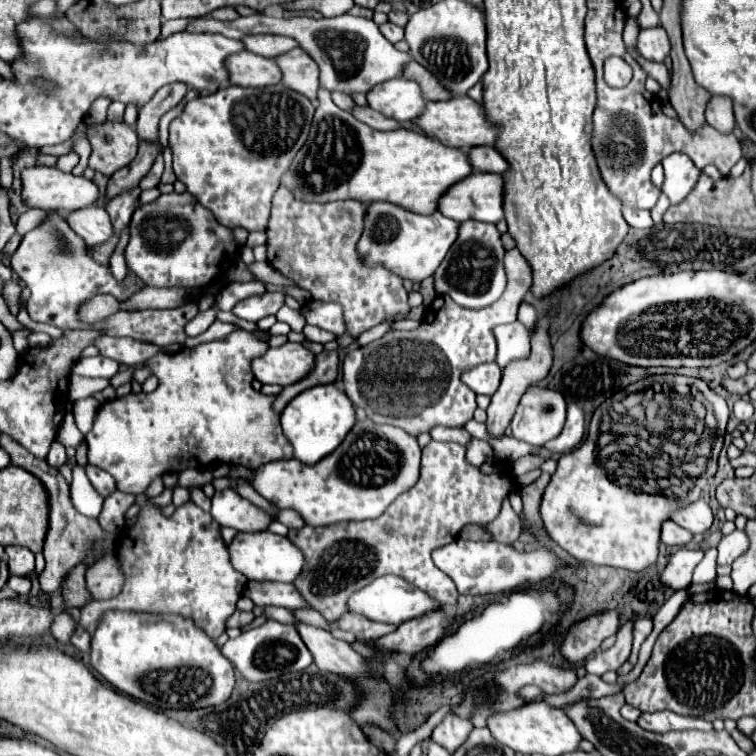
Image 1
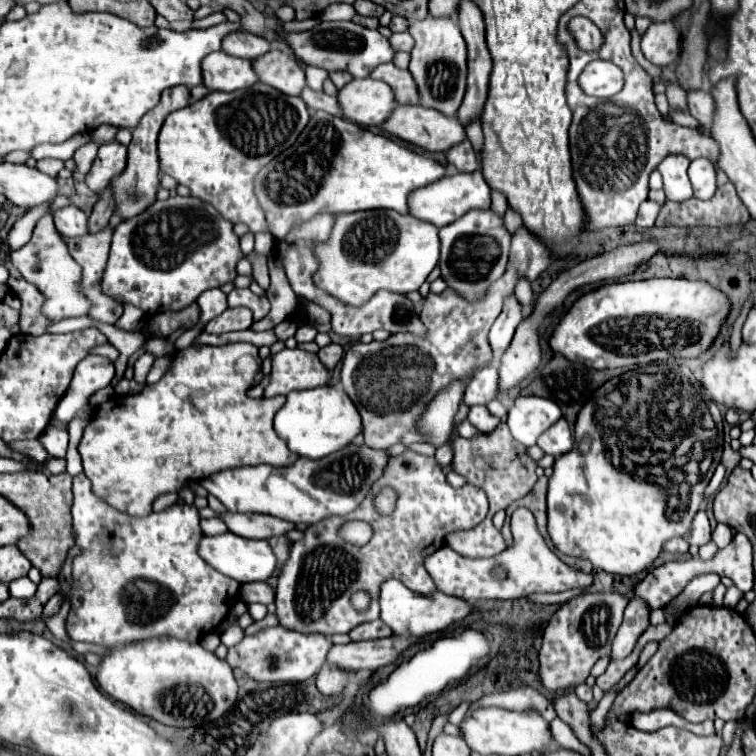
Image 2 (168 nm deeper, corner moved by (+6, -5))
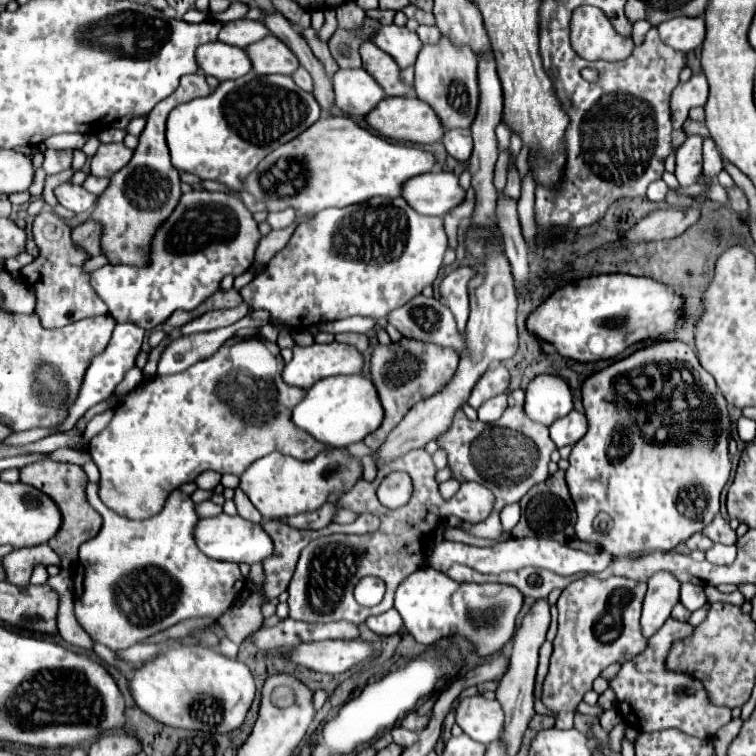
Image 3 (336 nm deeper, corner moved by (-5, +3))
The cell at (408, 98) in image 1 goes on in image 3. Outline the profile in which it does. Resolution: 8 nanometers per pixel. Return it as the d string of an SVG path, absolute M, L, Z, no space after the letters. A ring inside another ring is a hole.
M338 69L332 85L336 105L350 117L362 117L386 97L382 87L364 69Z

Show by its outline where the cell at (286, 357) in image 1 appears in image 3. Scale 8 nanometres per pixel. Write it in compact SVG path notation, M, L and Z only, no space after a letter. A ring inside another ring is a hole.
M314 343L310 347L296 345L292 361L284 367L284 381L288 385L310 389L316 381L332 375L350 375L360 373L364 367L364 355L352 345Z

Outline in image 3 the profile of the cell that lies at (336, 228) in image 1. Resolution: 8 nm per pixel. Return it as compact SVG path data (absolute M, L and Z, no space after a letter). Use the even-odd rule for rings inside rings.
M416 295L414 299L410 299L404 307L394 309L388 315L388 323L394 325L404 337L414 339L414 341L424 341L424 343L436 343L436 345L444 345L450 349L456 349L456 353L464 353L464 333L460 333L456 329L456 319L452 317L452 313L446 309L446 305L434 297L424 297L424 295Z

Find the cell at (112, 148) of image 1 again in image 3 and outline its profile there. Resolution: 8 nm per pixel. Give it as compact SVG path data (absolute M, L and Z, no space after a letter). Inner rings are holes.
M123 142L101 144L92 157L90 171L96 177L112 177L116 171L120 171L128 161L132 159L132 151Z

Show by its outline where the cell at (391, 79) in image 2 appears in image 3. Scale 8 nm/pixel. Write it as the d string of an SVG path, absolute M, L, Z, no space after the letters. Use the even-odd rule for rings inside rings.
M364 43L360 47L360 57L362 57L362 67L382 85L388 97L408 95L412 91L400 81L400 67L396 65L396 61L392 61L392 57L388 57L388 53L380 51L376 45Z

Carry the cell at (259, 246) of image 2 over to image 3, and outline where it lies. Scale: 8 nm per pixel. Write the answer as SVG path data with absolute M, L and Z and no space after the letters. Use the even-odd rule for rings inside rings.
M286 209L280 213L270 213L268 215L268 223L272 225L272 229L284 229L288 225L292 225L296 221L296 211L294 209Z

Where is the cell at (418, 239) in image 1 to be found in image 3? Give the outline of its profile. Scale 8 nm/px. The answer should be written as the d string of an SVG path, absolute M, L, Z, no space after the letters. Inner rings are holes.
M372 197L344 209L324 209L312 221L298 223L286 247L268 261L240 295L248 305L268 311L270 319L280 321L294 331L300 331L300 323L328 323L352 315L386 319L392 309L398 309L416 293L422 293L426 285L434 283L446 247L448 241L440 217L416 213L402 197Z

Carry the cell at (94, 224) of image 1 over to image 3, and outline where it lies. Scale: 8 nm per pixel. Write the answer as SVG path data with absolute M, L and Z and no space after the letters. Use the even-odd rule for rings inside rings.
M62 183L54 189L54 195L58 199L60 205L64 205L66 209L74 211L74 213L84 213L88 209L92 209L96 195L88 193L82 185L72 185L72 183Z

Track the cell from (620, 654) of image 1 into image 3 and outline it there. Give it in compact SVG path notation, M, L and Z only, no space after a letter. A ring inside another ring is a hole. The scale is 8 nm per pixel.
M654 573L648 579L648 593L642 607L642 633L652 637L670 617L674 605L680 601L680 581L672 573Z

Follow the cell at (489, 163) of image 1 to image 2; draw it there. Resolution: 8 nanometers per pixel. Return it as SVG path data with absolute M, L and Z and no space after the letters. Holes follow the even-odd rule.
M463 141L459 143L457 147L451 147L447 151L447 161L457 169L457 171L463 171L463 173L471 173L471 171L479 171L479 161L477 161L477 155L475 155L475 149L469 141Z

